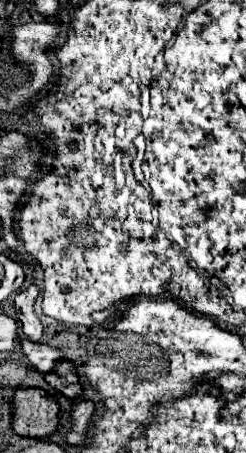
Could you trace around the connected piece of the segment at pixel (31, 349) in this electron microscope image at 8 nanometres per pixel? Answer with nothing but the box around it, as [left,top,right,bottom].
[20,339,62,373]

